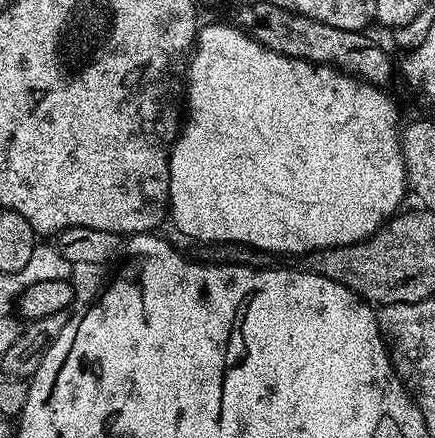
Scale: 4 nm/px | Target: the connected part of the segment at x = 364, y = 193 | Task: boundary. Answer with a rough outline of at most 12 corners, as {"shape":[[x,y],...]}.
{"shape":[[199,29],[170,149],[194,242],[371,238],[408,194],[385,89]]}

